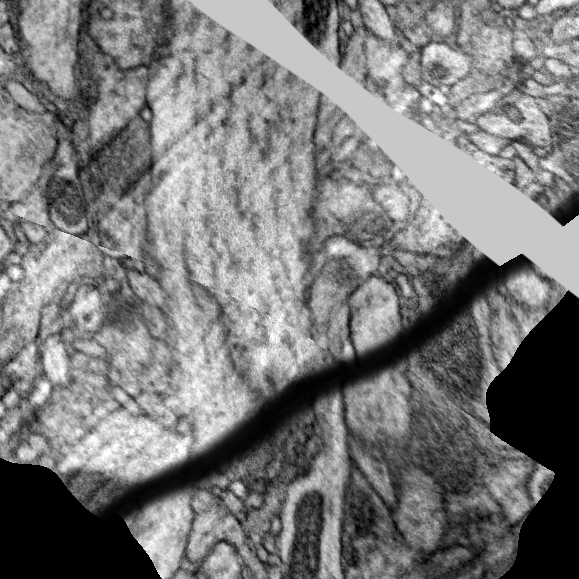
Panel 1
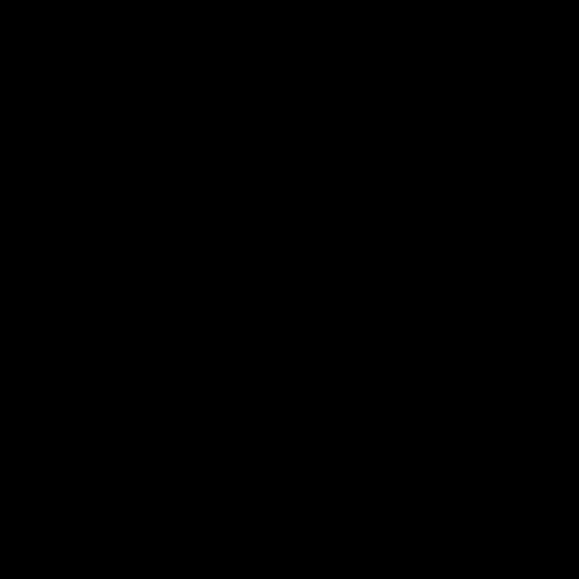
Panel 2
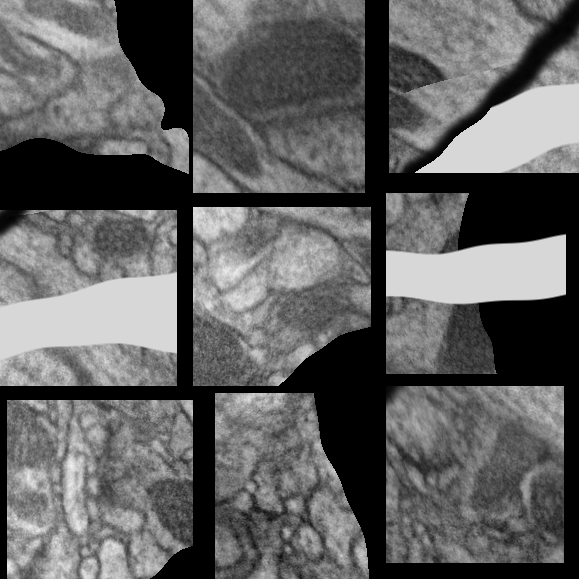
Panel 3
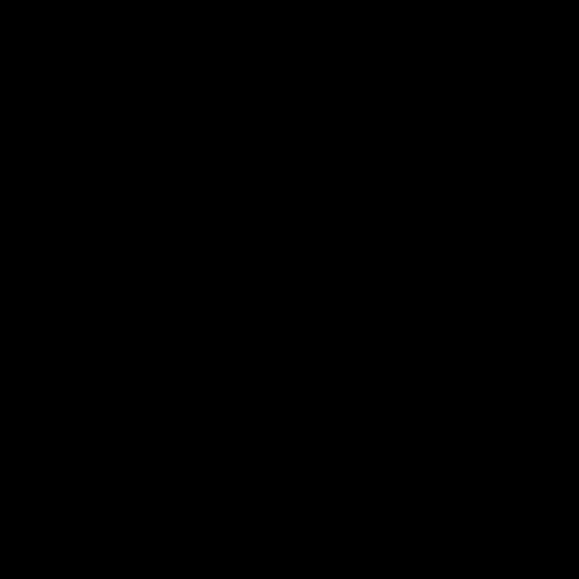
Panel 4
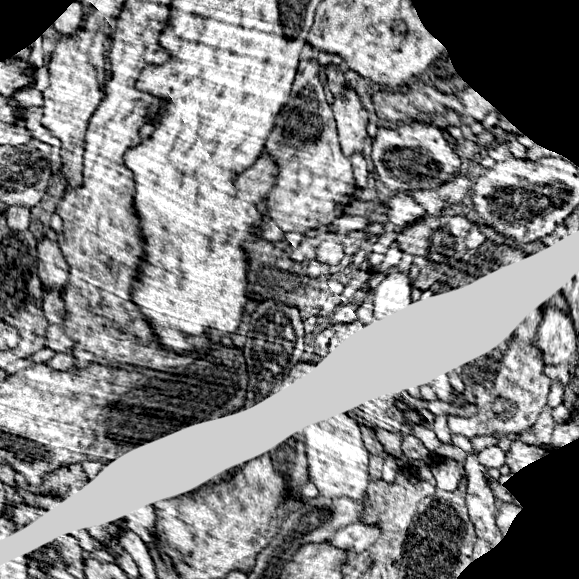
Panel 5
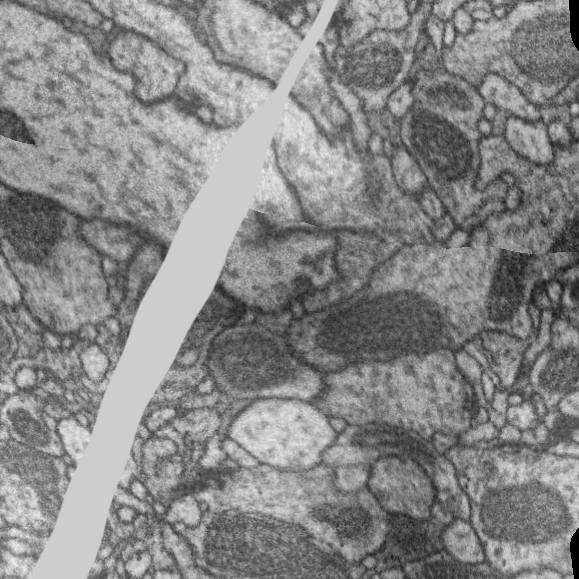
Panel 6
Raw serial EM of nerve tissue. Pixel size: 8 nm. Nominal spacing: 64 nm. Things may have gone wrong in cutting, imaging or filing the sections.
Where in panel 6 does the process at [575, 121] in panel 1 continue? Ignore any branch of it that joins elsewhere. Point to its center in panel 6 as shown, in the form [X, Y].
[34, 489]

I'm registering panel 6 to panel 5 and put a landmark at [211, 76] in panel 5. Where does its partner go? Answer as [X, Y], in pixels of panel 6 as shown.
[123, 138]

